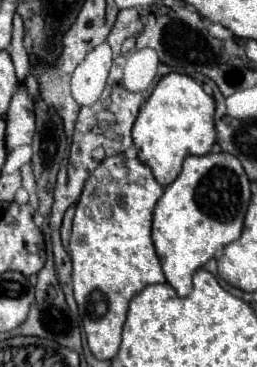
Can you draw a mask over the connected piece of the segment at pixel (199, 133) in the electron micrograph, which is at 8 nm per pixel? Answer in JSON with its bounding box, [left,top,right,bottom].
[132,72,216,186]

